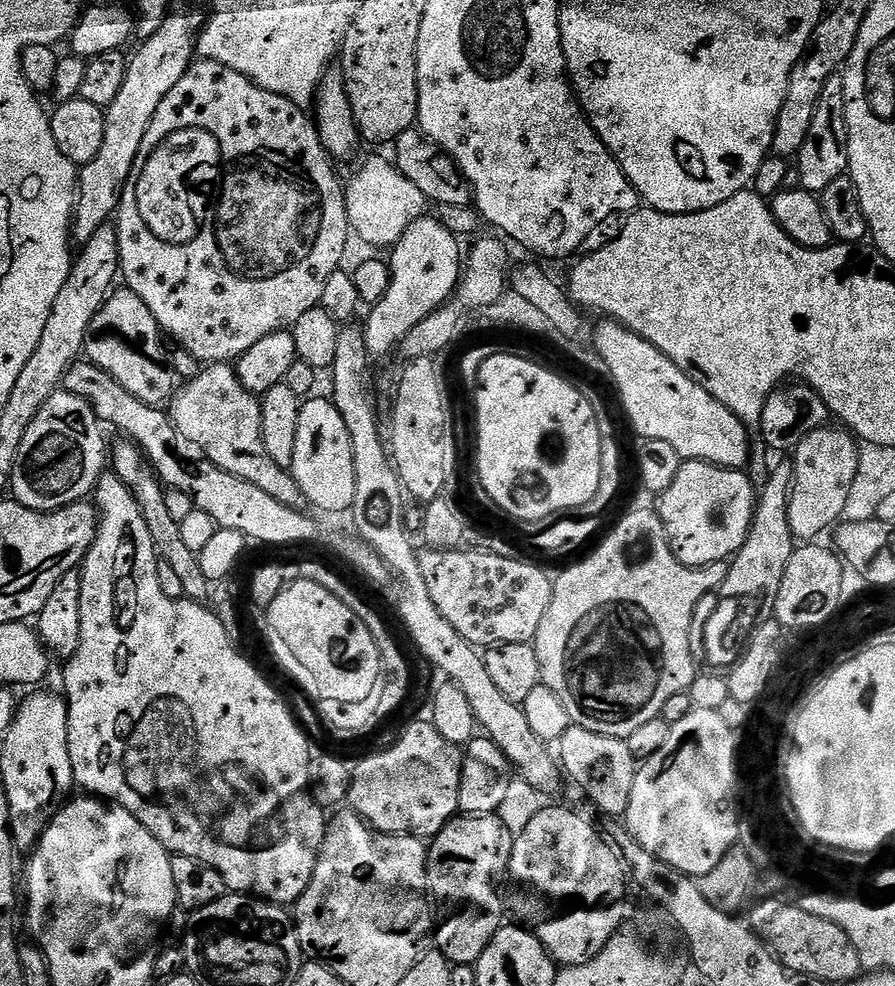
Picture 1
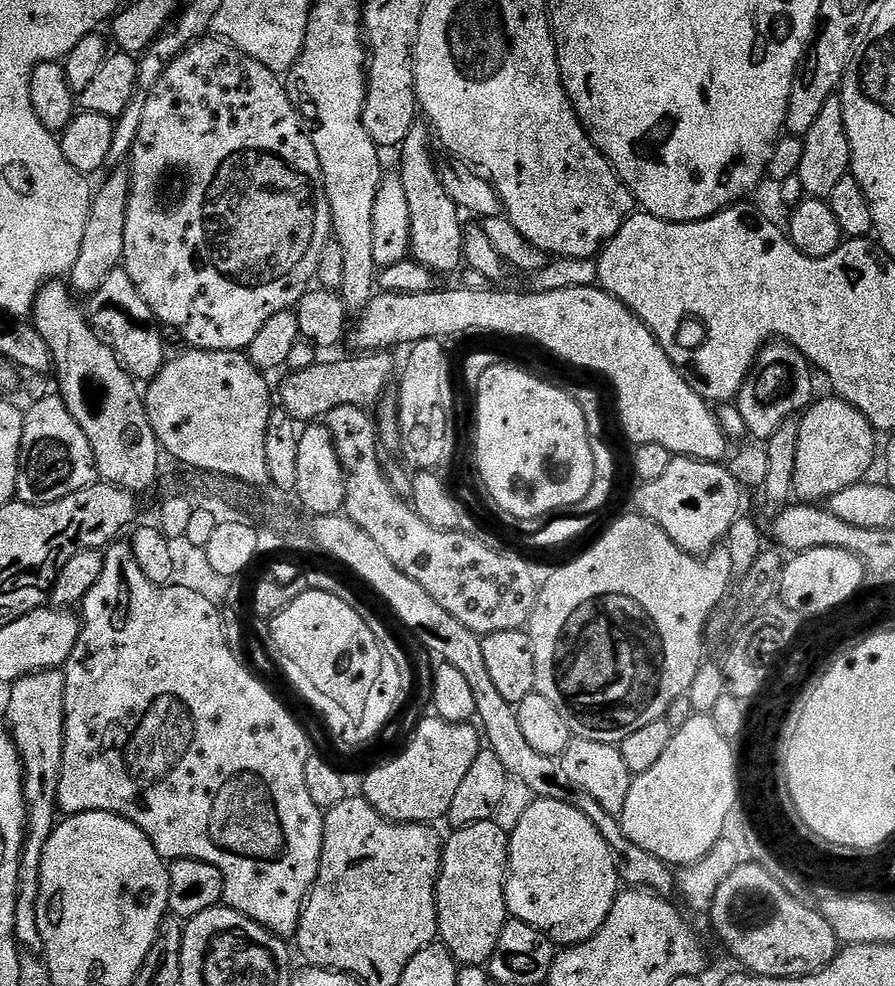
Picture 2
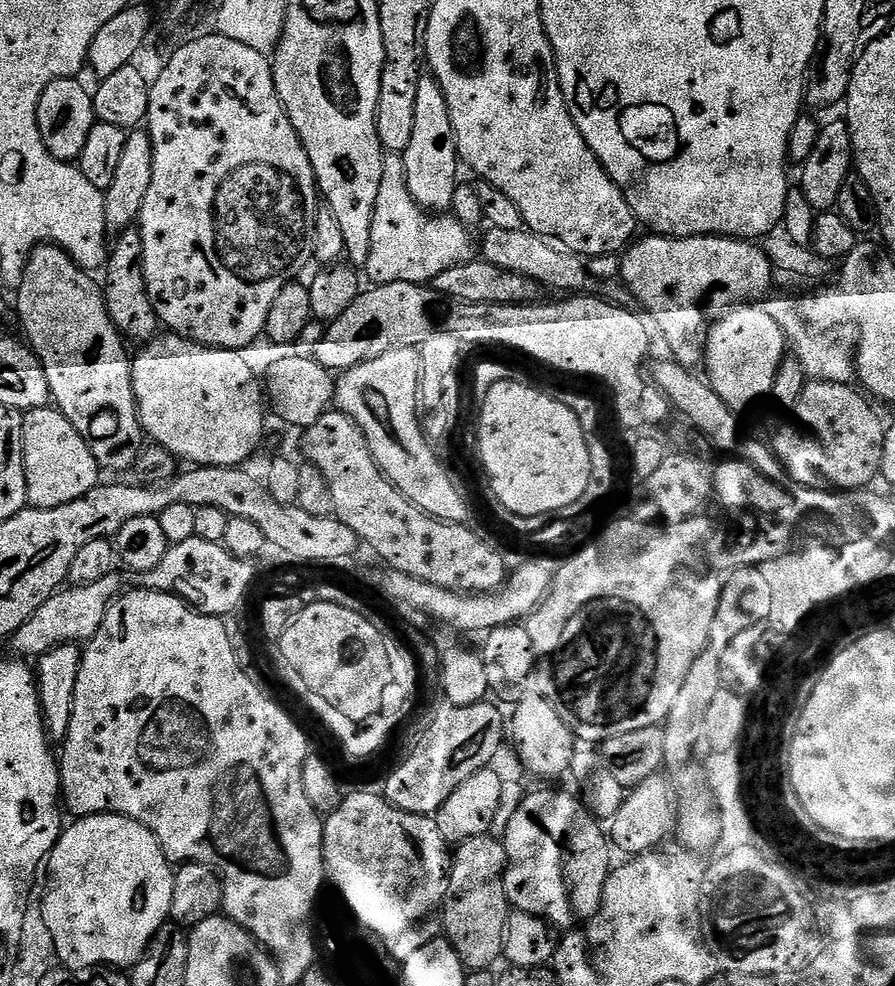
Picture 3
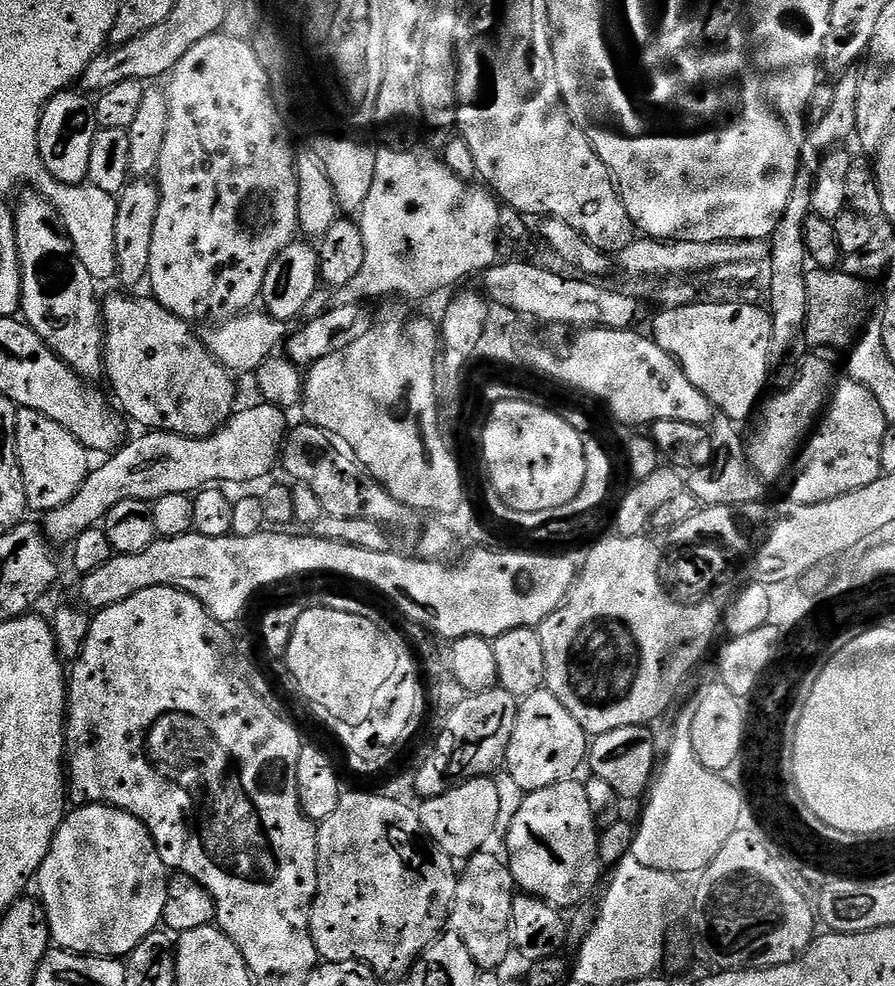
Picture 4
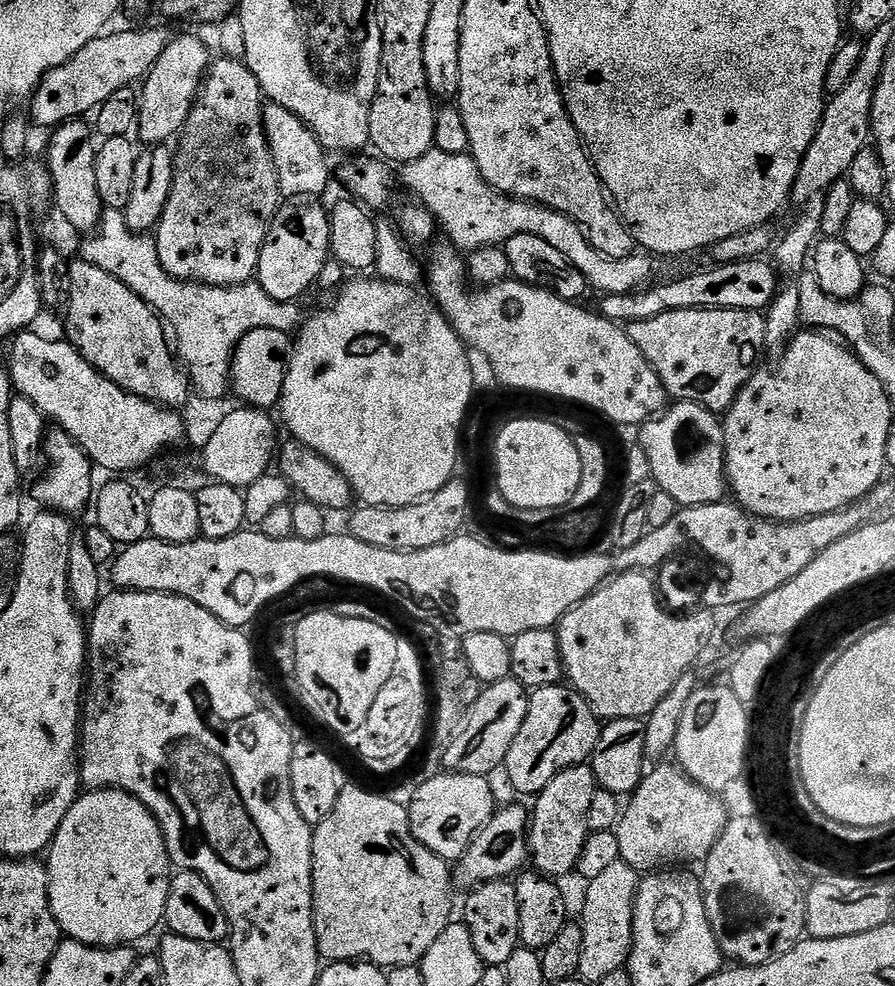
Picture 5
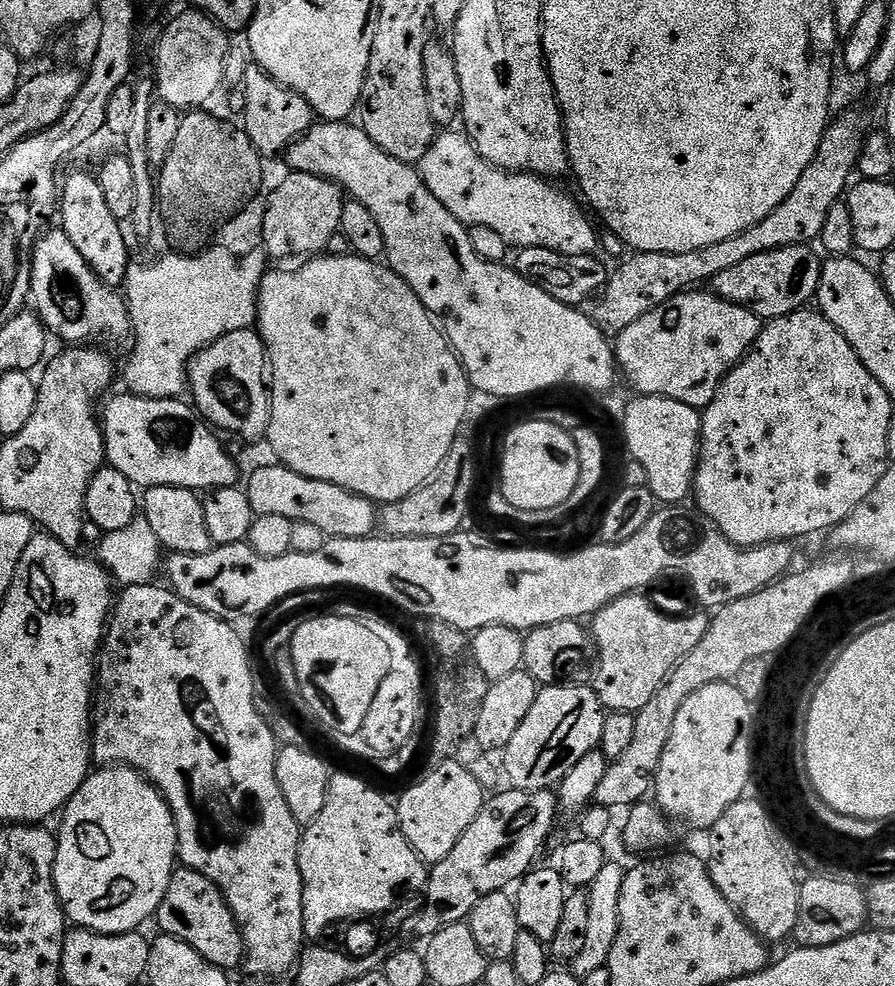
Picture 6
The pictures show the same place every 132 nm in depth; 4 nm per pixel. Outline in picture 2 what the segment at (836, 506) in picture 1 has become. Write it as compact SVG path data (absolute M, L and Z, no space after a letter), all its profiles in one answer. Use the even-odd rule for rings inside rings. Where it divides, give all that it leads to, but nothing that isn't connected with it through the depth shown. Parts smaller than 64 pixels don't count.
M839 398L831 399L817 399L799 417L798 459L792 487L804 502L827 501L830 496L863 481L876 460L876 429L854 406Z

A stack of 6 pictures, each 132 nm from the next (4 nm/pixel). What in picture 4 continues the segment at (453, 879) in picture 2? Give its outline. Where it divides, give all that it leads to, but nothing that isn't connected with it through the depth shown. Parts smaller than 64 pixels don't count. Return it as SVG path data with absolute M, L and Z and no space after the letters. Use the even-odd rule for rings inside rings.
M488 850L475 852L473 856L468 857L456 882L456 901L452 904L450 928L458 934L458 938L462 938L462 942L466 942L466 950L470 952L470 958L474 958L477 969L499 969L501 967L499 964L507 958L508 952L510 956L513 951L510 934L513 895L512 871L508 869L507 863L501 857L499 860L498 857L491 856Z

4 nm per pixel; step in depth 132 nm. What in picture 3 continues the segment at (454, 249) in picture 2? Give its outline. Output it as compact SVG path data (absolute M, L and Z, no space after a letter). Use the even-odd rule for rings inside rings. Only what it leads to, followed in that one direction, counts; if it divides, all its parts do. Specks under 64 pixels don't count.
M431 74L421 75L417 79L414 94L414 130L410 130L410 146L406 146L402 159L406 186L416 203L436 214L451 209L451 198L454 197L458 183L456 139L446 98L442 94L440 83Z

